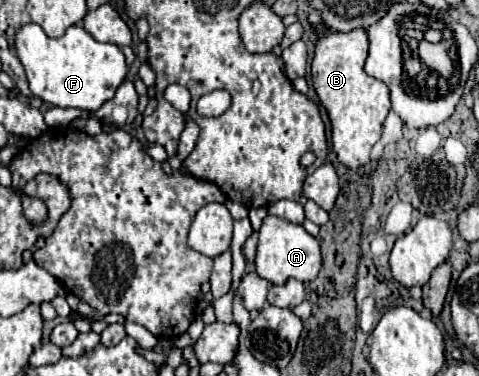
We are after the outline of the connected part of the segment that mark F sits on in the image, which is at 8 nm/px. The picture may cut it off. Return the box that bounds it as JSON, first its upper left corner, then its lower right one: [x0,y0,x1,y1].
[16,24,128,112]

